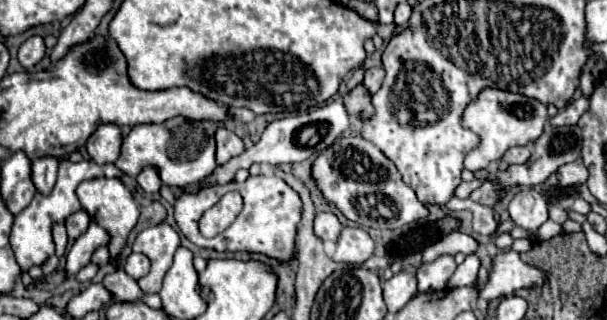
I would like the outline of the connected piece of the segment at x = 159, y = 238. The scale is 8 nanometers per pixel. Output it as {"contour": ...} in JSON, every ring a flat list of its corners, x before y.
{"contour":[[158,223,154,227,146,227,142,233,138,233,134,241,134,251,148,255,152,265,150,273,142,279,138,279,138,285,144,293,158,293,162,287,164,273,172,265,172,257,176,249,180,247,180,235,176,229,172,229,168,223]]}

